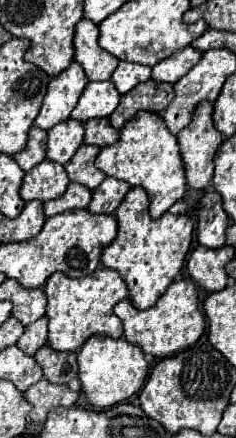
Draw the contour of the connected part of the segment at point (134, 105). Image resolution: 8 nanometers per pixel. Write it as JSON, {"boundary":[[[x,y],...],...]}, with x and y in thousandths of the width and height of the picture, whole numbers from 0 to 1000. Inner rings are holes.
{"boundary":[[[623,183],[606,192],[589,192],[581,201],[564,201],[555,210],[513,219],[513,237],[496,242],[496,256],[479,256],[479,265],[462,265],[462,283],[487,297],[513,297],[530,288],[538,274],[555,274],[589,251],[623,251],[623,256],[691,256],[708,247],[708,237],[733,228],[733,196],[725,192],[665,192],[648,183]],[[691,205],[708,219],[665,233],[657,215]]]}

